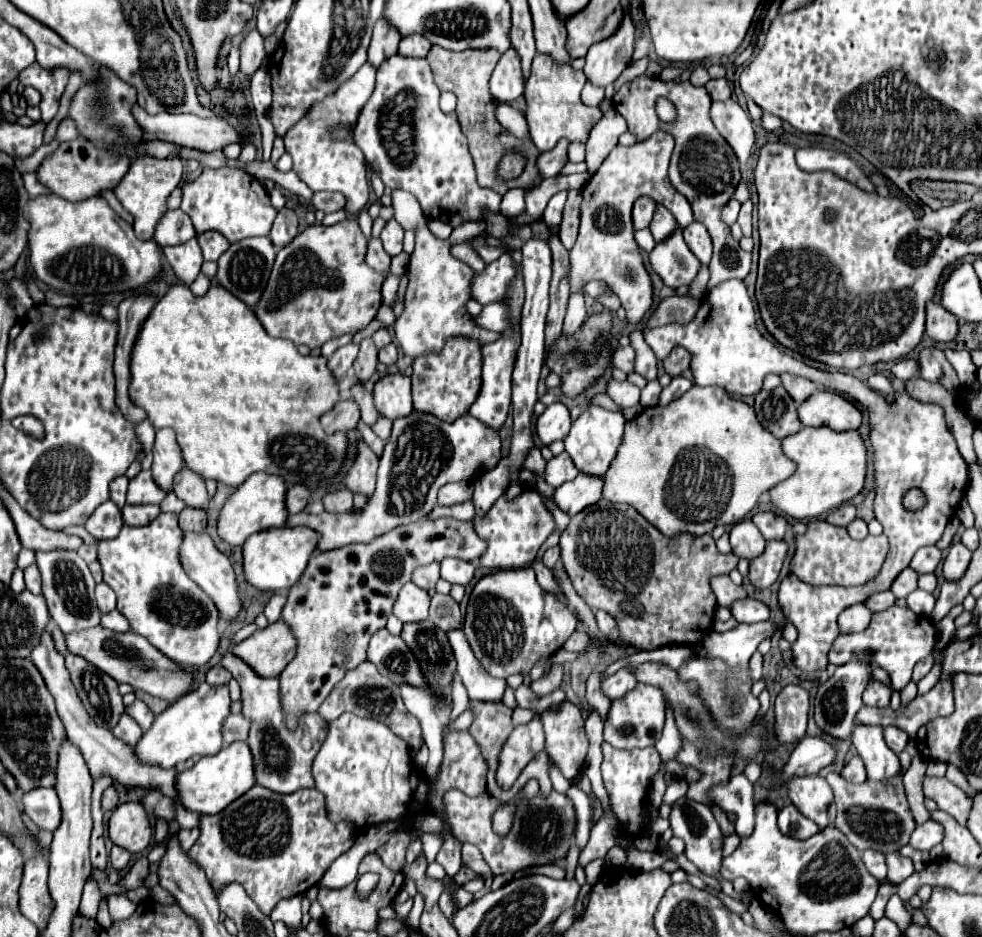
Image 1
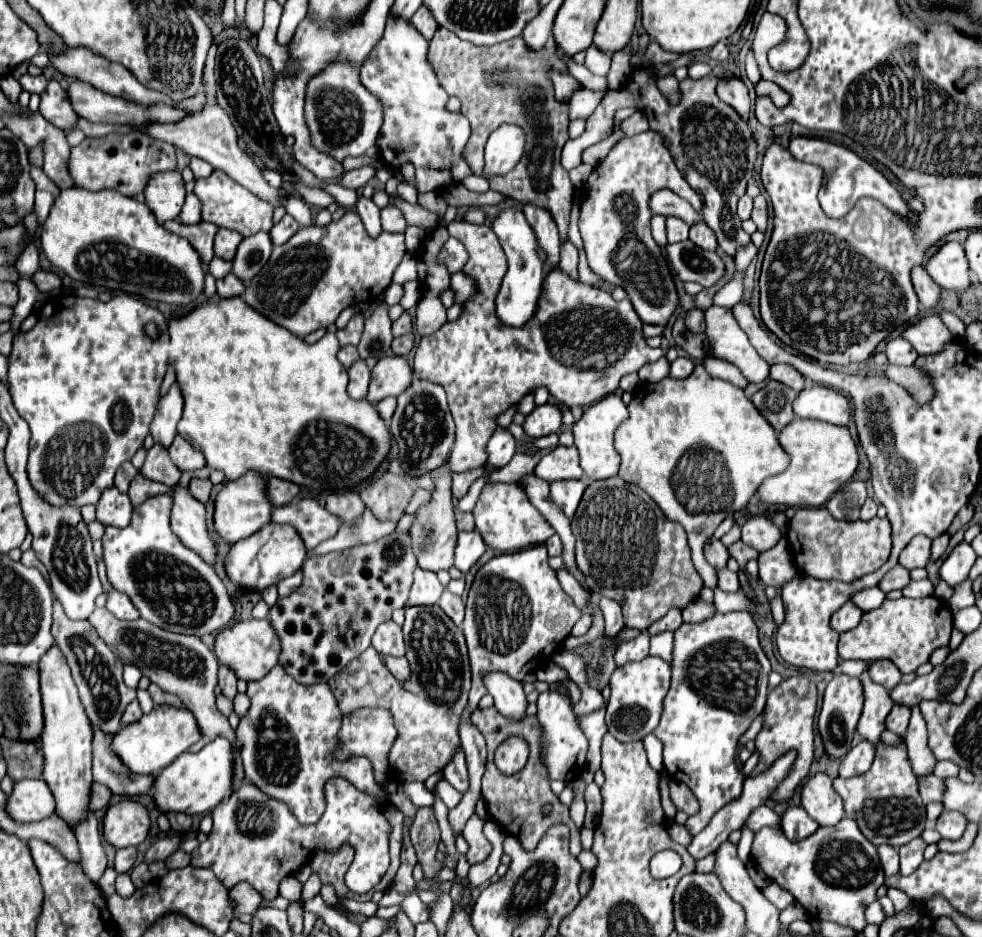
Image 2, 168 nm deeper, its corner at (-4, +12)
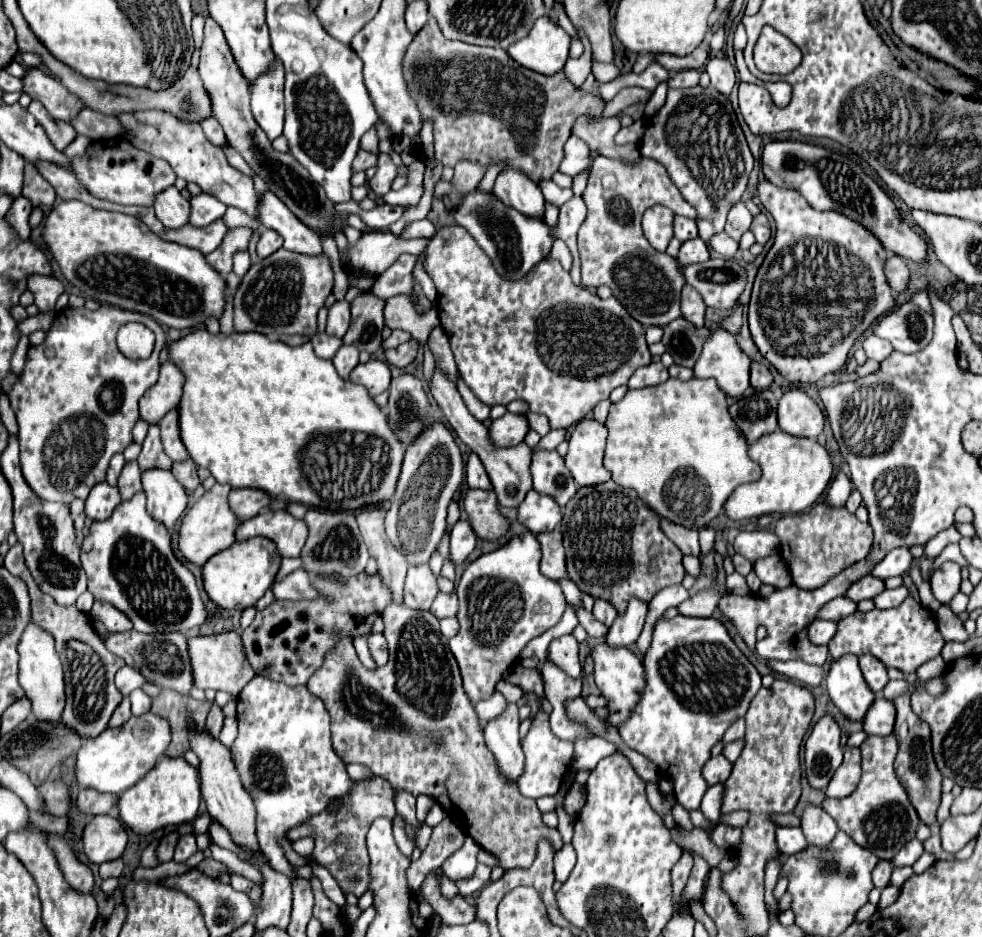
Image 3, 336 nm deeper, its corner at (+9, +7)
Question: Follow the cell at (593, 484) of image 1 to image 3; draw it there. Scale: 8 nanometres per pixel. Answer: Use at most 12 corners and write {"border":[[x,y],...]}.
{"border":[[536,490],[518,506],[518,522],[530,532],[550,532],[562,508]]}

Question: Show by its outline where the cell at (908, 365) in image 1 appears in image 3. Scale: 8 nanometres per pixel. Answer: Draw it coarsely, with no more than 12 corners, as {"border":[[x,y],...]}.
{"border":[[876,334],[862,342],[866,356],[876,362],[894,352],[888,340]]}

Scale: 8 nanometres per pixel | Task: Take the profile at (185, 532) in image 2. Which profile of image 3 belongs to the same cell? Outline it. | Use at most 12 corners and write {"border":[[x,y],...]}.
{"border":[[168,470],[144,472],[148,514],[174,530],[188,506]]}

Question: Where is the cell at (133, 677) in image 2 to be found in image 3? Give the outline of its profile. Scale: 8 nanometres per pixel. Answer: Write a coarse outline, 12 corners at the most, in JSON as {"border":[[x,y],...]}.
{"border":[[124,666],[116,672],[122,696],[146,682],[138,670]]}

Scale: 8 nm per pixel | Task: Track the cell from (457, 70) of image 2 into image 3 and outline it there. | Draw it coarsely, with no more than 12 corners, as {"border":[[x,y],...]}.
{"border":[[432,18],[404,78],[442,166],[552,180],[606,100]]}

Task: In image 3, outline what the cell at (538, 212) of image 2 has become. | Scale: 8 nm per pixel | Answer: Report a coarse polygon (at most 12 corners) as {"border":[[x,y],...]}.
{"border":[[502,170],[494,196],[544,218],[542,190],[520,170]]}

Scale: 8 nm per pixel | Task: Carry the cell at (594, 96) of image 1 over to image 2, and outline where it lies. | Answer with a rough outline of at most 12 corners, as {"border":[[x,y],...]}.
{"border":[[595,45],[587,49],[585,67],[595,75],[609,71],[611,57]]}

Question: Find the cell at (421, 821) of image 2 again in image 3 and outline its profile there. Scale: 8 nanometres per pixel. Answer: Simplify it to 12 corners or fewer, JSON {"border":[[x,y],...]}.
{"border":[[410,792],[394,796],[396,810],[404,820],[406,836],[416,846],[416,798]]}

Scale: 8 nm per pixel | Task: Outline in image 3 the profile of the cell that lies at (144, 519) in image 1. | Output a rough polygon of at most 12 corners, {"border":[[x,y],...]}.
{"border":[[128,462],[118,478],[122,500],[142,492],[140,470]]}

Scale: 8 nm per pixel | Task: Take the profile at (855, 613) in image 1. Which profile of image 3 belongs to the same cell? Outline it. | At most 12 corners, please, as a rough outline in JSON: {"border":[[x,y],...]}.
{"border":[[814,620],[808,636],[814,644],[828,644],[834,638],[836,622]]}

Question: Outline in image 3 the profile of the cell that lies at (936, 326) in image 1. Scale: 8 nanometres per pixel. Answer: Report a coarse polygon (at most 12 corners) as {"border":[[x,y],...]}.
{"border":[[900,256],[886,262],[886,278],[894,294],[908,288],[910,270]]}

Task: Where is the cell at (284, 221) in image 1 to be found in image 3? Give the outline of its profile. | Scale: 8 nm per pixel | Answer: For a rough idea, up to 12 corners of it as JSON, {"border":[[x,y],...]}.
{"border":[[266,228],[262,232],[258,258],[266,258],[282,248],[282,236]]}

